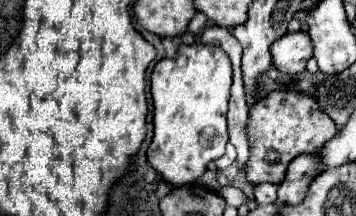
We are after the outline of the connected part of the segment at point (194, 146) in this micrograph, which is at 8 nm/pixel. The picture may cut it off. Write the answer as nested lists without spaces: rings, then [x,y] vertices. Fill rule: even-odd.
[[[180,44],[174,58],[164,58],[154,66],[152,72],[152,100],[154,100],[154,138],[148,146],[148,162],[154,170],[158,170],[160,178],[172,182],[174,186],[184,186],[196,182],[208,162],[216,160],[224,154],[224,146],[228,144],[228,98],[232,86],[232,66],[224,50],[208,44]]]

